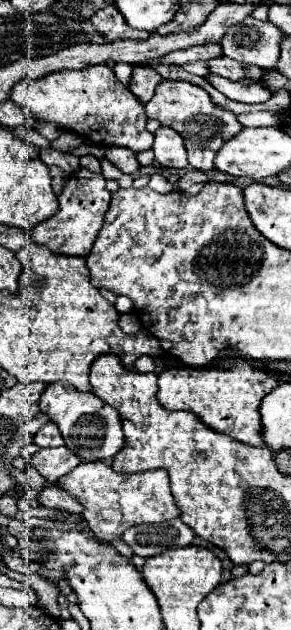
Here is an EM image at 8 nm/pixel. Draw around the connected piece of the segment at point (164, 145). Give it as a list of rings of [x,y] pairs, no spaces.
[[[159,127],[155,131],[155,141],[153,141],[151,149],[153,149],[155,159],[159,161],[161,167],[185,169],[189,165],[187,155],[185,155],[183,139],[171,127]]]

